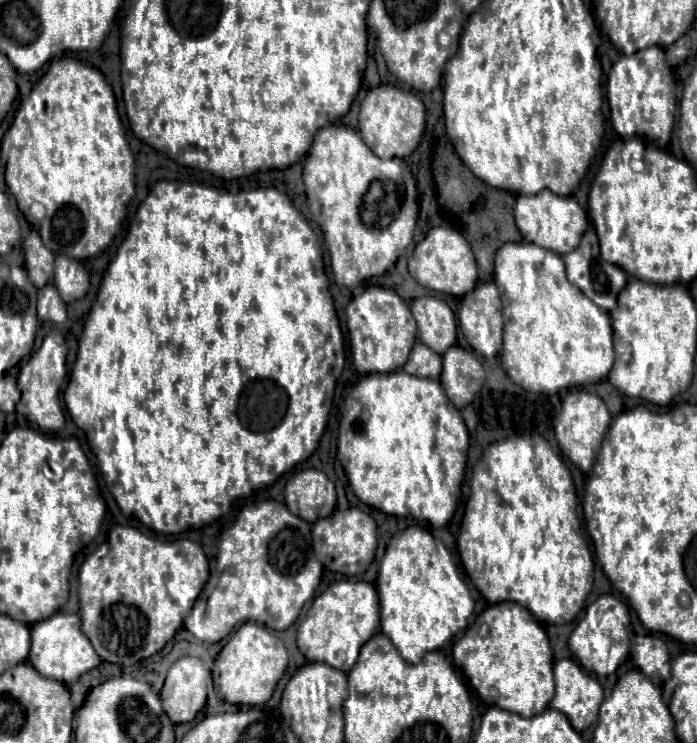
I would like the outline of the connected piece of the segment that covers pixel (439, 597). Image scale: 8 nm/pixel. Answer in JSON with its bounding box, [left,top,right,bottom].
[376,526,474,664]

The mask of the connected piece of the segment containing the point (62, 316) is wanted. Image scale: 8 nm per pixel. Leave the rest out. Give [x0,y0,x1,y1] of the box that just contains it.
[38,282,66,322]

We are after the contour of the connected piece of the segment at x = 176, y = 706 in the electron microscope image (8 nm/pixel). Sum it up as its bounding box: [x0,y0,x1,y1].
[160,656,208,724]

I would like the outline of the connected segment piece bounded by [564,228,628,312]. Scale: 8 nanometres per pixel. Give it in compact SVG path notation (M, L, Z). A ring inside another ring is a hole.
M590 228L584 232L582 236L582 242L576 250L572 250L570 254L564 256L564 262L566 262L566 274L568 274L568 280L578 286L596 306L600 306L602 310L610 312L616 308L616 296L618 292L624 288L628 276L626 272L622 270L622 276L620 276L620 268L606 262L604 258L600 258L600 250L598 250L598 238L596 238L596 232Z

